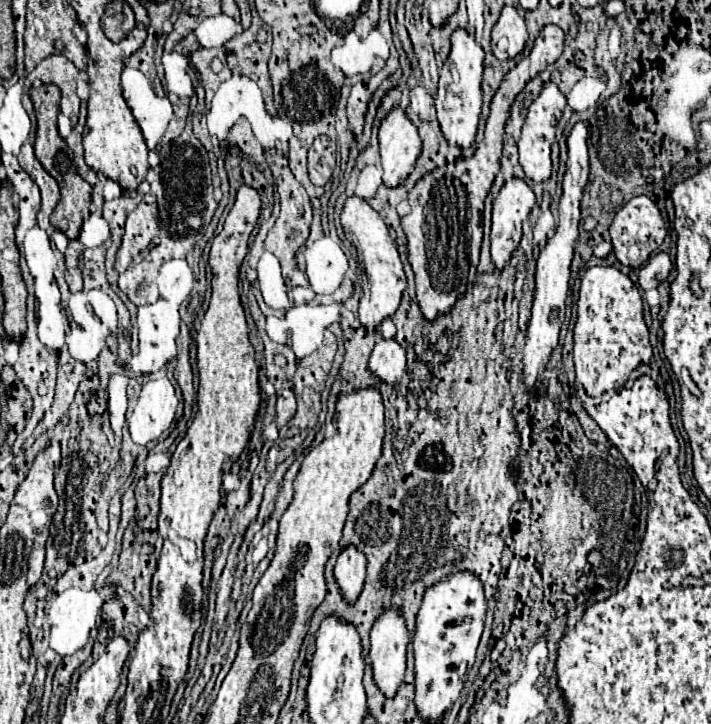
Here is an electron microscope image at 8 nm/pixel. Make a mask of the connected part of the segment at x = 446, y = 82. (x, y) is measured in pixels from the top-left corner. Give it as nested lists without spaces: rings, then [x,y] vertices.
[[[457,28],[451,36],[451,54],[443,62],[439,76],[439,92],[435,108],[441,130],[449,144],[467,148],[475,140],[479,114],[481,114],[481,76],[483,76],[483,48],[465,28]]]

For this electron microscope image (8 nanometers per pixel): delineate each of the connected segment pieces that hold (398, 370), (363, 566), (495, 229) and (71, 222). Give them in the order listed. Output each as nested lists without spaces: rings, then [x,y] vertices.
[[[379,340],[369,358],[369,370],[391,384],[397,384],[405,372],[405,348],[397,340]]]
[[[345,546],[335,564],[335,578],[339,590],[349,602],[355,602],[355,598],[363,590],[365,572],[367,572],[367,560],[363,558],[363,552],[355,550],[355,546]]]
[[[511,178],[493,200],[491,256],[501,270],[521,240],[521,224],[535,204],[535,194],[523,178]]]
[[[48,84],[32,87],[29,96],[33,102],[35,116],[37,116],[35,156],[43,164],[43,168],[59,182],[59,188],[61,188],[61,198],[59,198],[55,210],[51,214],[51,224],[53,224],[53,228],[61,230],[67,238],[77,238],[81,224],[83,224],[81,208],[89,208],[89,204],[91,204],[91,186],[77,174],[75,164],[73,164],[73,154],[71,154],[69,146],[65,144],[65,140],[59,136],[59,130],[57,130],[57,112],[60,111],[61,92],[54,84]]]

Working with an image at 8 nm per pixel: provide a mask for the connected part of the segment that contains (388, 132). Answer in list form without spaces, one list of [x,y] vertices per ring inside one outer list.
[[[393,106],[379,126],[379,146],[383,162],[383,182],[397,186],[409,176],[421,154],[421,138],[417,126],[409,120],[401,106]]]

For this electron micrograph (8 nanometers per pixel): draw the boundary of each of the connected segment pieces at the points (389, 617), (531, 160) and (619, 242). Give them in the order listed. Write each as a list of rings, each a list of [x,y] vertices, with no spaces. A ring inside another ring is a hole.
[[[397,606],[383,610],[383,614],[375,620],[375,624],[371,628],[369,658],[371,658],[371,666],[373,666],[373,680],[385,696],[395,696],[399,684],[403,682],[407,644],[409,644],[409,630],[407,630],[407,620],[403,618],[403,612]]]
[[[547,82],[547,84],[543,84],[541,94],[533,100],[533,104],[529,106],[529,112],[525,116],[521,138],[517,142],[519,162],[525,170],[525,176],[535,180],[535,182],[549,180],[549,176],[551,176],[551,158],[549,158],[549,154],[551,154],[551,144],[555,142],[555,126],[557,126],[565,106],[567,106],[567,100],[561,94],[561,90],[553,82]]]
[[[635,196],[619,210],[619,214],[615,216],[609,228],[609,234],[611,234],[615,256],[623,266],[643,266],[649,260],[649,256],[661,246],[665,238],[665,224],[659,208],[651,198]],[[631,254],[635,254],[635,258],[631,258]]]

